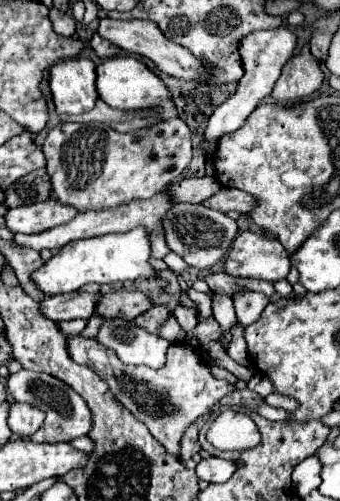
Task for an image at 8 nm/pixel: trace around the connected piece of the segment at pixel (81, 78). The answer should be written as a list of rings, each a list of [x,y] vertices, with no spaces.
[[[86,57],[66,59],[50,69],[50,89],[58,115],[82,115],[98,101],[96,65]]]

